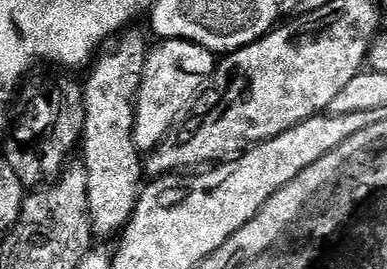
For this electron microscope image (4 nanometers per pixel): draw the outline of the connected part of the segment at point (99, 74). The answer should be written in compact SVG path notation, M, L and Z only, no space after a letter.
M127 27L123 29L117 37L113 38L112 44L109 47L103 48L101 52L97 54L96 60L89 66L88 72L90 72L90 74L87 75L86 81L84 80L84 92L82 98L84 99L84 111L86 114L84 115L84 131L82 132L82 143L80 146L80 161L81 164L85 165L86 170L88 171L88 207L90 208L90 227L97 236L99 233L102 237L108 236L109 233L115 233L115 235L121 234L126 228L126 225L130 221L130 216L134 214L134 208L138 202L140 186L143 184L142 177L144 178L144 161L140 156L136 143L134 142L133 129L135 105L137 103L138 92L140 91L141 79L144 75L148 44L146 45L145 35L142 34L140 30L134 28L138 27Z

